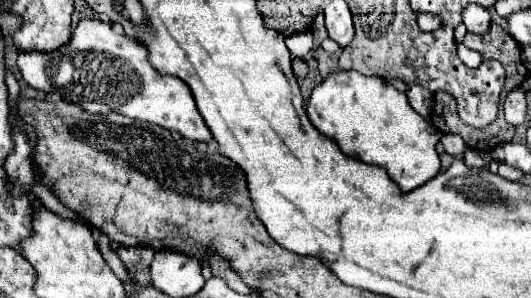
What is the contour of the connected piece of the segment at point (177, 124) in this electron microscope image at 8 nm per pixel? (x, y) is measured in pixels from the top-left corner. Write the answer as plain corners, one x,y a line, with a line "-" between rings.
83,18
73,30
71,40
57,48
57,52
19,52
17,66
31,88
59,92
67,102
79,104
91,114
121,112
133,120
175,130
195,142
209,142
213,138
197,112
189,86
181,84
175,76
159,76
147,62
143,44
117,34
111,24
99,18

